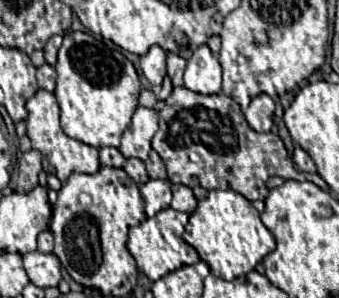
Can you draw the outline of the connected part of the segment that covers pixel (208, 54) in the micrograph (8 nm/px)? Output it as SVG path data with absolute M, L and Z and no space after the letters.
M208 44L194 50L184 72L184 86L200 94L218 94L222 84L222 66Z

